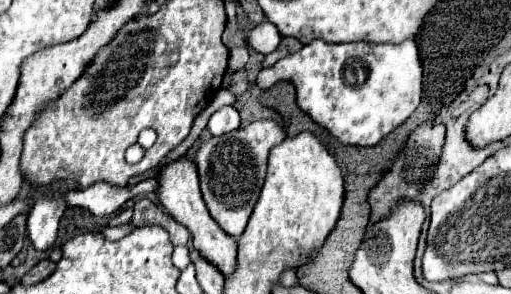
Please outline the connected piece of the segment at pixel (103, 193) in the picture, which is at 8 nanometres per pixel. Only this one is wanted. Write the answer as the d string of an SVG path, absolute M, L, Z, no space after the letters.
M141 180L135 186L107 186L107 182L95 182L95 186L89 186L87 190L73 190L65 194L67 206L79 206L87 208L95 216L111 216L115 214L127 200L143 194L143 192L155 192L157 180Z

